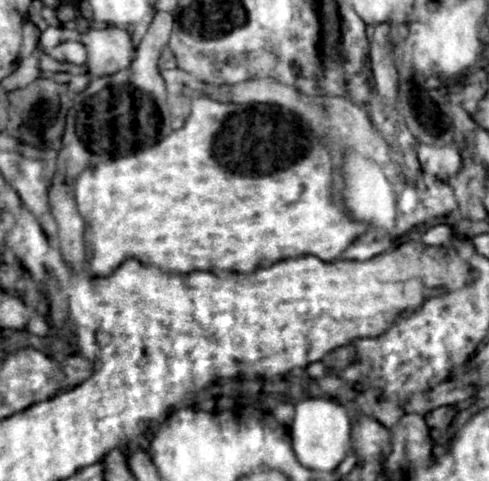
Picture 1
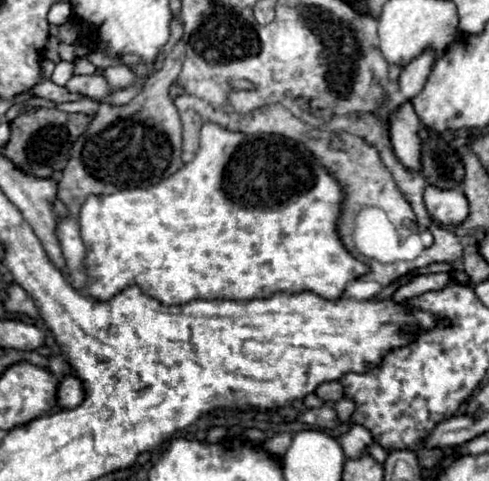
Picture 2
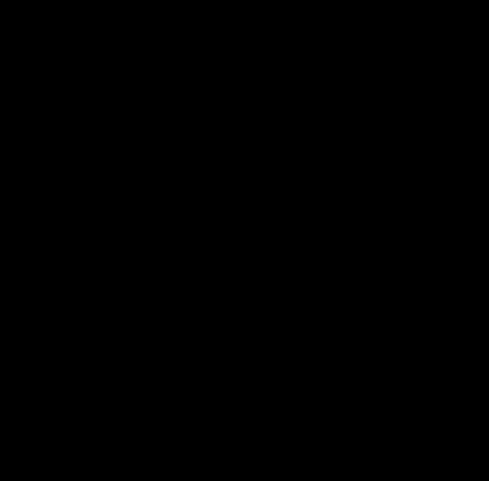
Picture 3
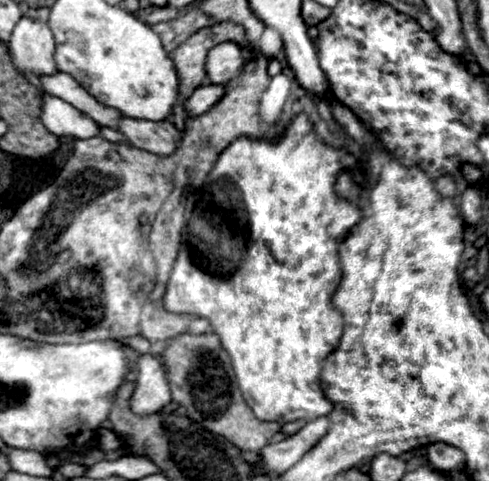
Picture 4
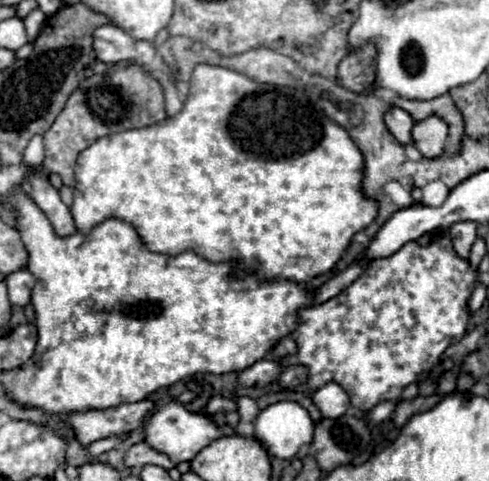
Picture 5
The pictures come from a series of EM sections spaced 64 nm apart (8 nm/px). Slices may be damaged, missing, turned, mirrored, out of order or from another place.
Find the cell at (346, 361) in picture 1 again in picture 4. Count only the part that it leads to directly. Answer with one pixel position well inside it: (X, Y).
(446, 184)

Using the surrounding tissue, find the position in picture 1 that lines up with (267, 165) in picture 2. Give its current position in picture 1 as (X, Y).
(265, 134)

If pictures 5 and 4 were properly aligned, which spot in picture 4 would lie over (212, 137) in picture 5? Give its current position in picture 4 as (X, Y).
(232, 288)

